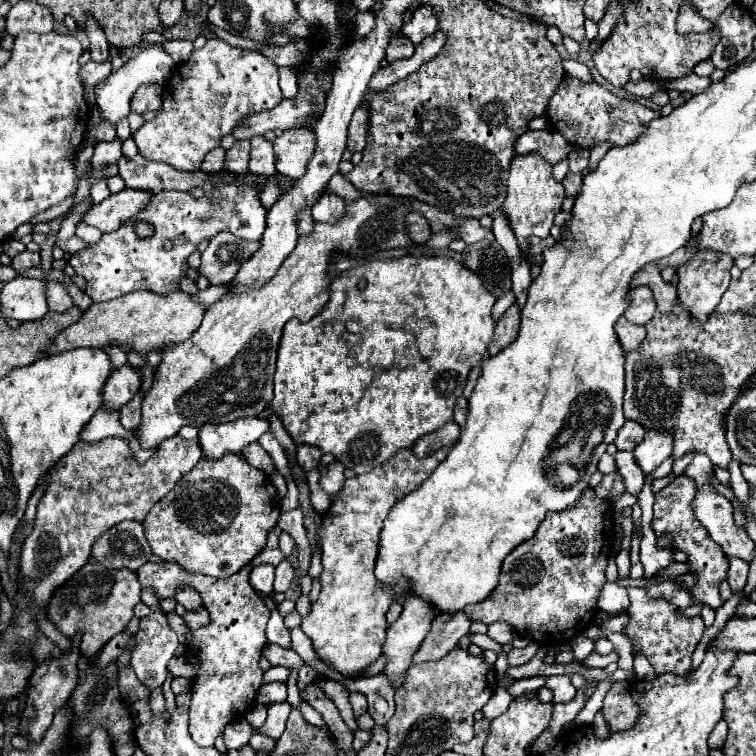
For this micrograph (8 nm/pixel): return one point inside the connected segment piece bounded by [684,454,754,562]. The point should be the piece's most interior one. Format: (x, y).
(714, 512)

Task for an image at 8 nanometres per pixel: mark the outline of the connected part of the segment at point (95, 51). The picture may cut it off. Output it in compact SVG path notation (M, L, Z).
M86 16L86 22L84 22L84 32L90 40L90 52L92 52L92 60L96 62L102 62L108 58L108 40L102 32L102 28L96 24L94 16Z

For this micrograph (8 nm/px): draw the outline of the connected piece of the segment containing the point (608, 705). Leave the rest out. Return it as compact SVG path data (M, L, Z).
M614 682L604 696L602 714L612 732L628 732L640 720L640 708L632 700L630 682Z

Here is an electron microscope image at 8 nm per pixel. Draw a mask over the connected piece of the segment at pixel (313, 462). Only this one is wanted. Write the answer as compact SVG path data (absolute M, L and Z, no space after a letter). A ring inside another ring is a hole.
M300 444L298 446L298 464L304 468L304 470L310 470L310 468L316 468L320 464L320 456L322 452L310 444Z

